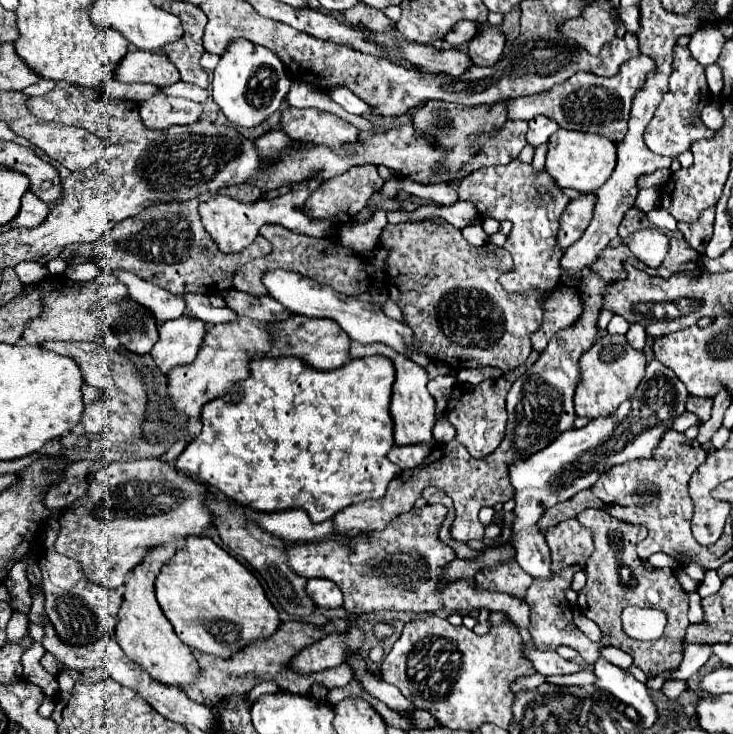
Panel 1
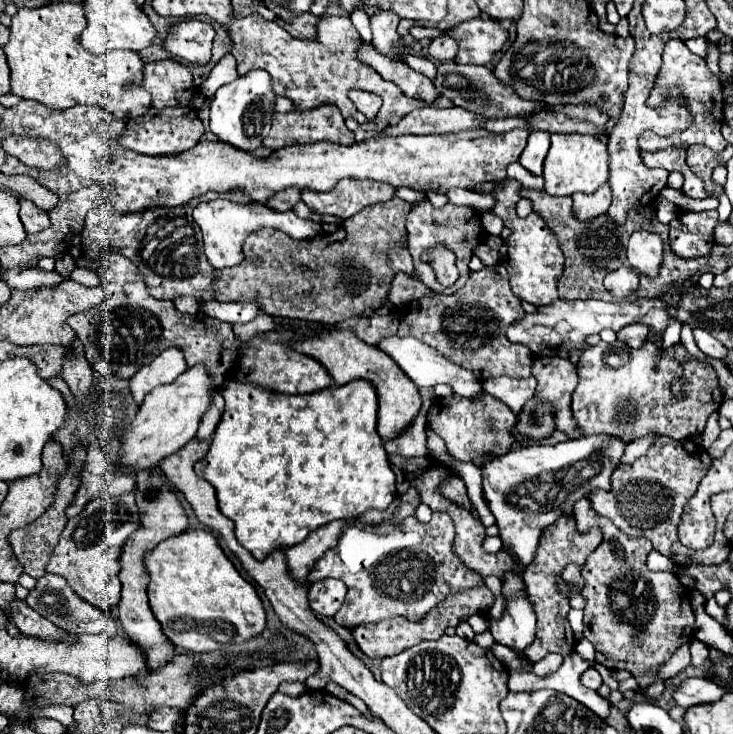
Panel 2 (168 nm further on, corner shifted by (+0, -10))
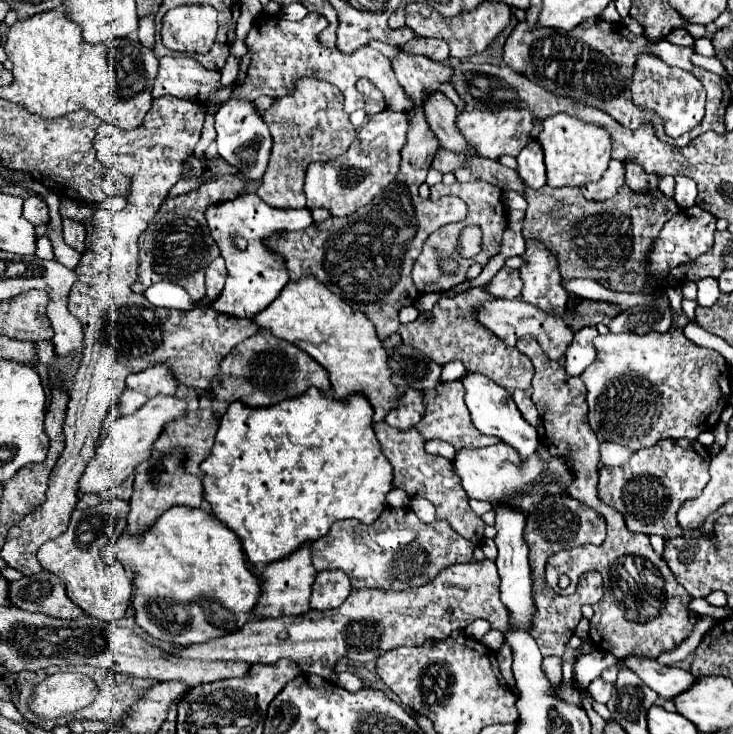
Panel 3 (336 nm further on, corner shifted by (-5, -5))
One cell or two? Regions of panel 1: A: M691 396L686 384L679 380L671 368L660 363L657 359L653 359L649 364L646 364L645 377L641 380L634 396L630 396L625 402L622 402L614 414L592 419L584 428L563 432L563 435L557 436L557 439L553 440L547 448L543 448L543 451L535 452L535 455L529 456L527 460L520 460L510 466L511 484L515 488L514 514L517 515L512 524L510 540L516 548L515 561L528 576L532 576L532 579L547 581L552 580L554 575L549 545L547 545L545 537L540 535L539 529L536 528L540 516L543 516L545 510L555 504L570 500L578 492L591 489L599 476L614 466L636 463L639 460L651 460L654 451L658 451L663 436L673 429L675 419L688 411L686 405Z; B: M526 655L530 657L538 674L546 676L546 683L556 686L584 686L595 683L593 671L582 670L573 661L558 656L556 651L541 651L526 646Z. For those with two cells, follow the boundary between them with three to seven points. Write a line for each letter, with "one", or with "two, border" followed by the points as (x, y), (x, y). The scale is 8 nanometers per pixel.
A: one
B: two, border (582, 670), (564, 674), (549, 674), (546, 677)

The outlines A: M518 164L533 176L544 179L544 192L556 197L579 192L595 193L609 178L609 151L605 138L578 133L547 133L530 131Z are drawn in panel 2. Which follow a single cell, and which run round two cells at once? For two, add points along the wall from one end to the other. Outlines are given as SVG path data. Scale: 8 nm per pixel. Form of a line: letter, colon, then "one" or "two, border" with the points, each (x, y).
A: two, border (550, 133), (549, 147), (543, 160), (541, 177)

